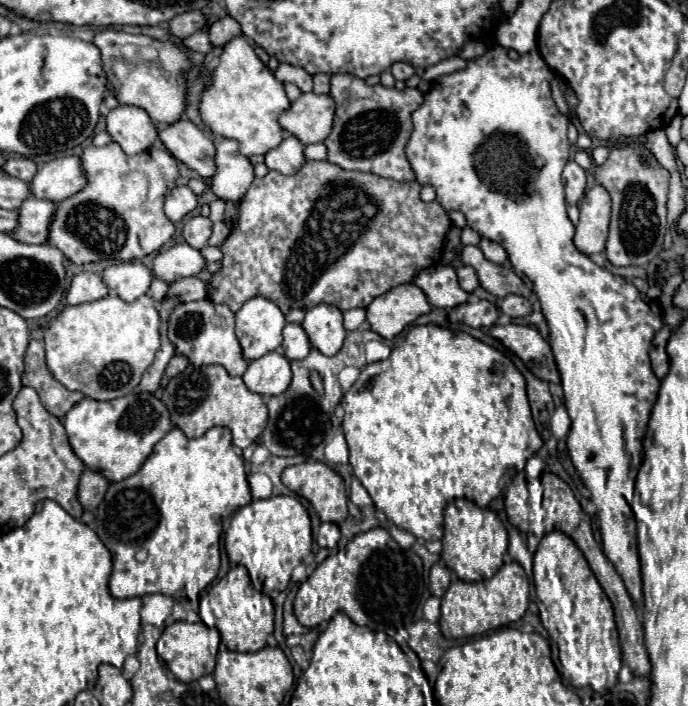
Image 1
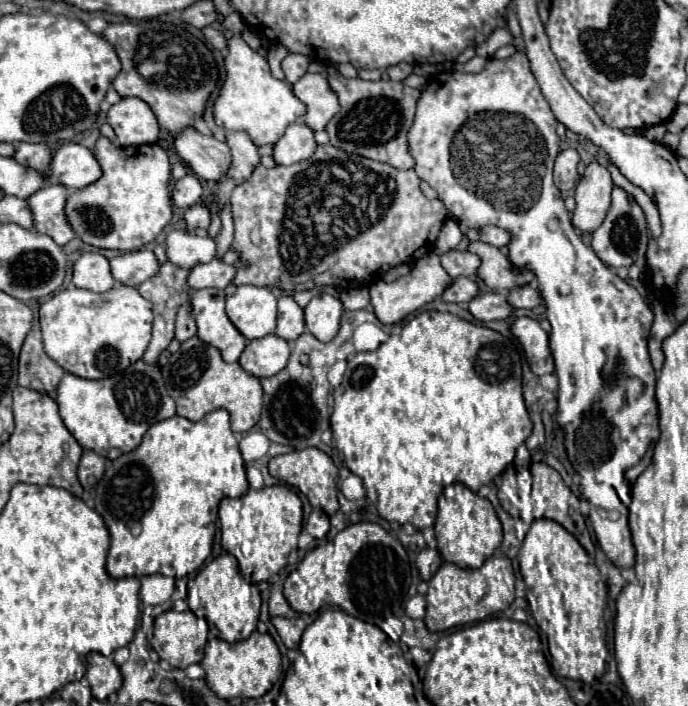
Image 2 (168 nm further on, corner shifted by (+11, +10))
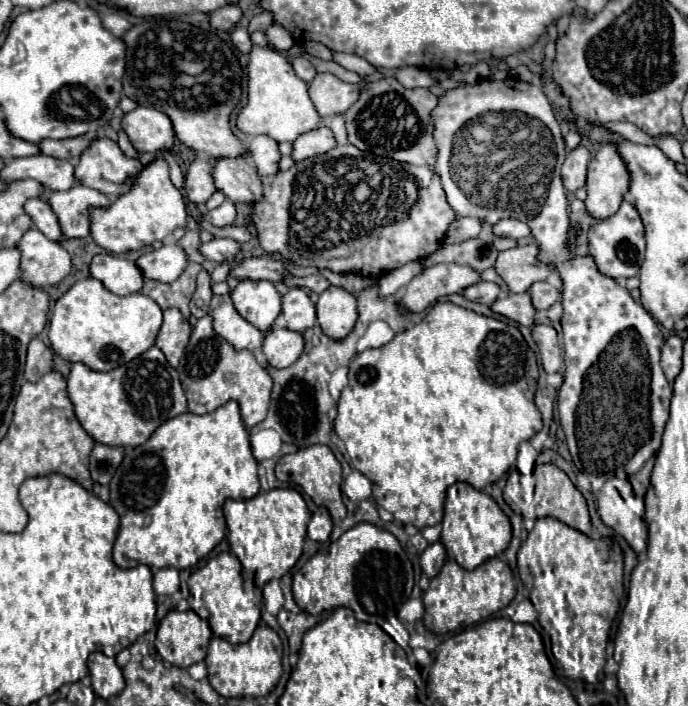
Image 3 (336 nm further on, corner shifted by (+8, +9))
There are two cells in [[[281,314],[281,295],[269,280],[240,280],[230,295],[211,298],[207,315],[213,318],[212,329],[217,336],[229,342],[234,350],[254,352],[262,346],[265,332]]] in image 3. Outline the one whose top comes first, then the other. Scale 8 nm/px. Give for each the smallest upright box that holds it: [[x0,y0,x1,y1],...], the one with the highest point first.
[[230,280,281,333],[207,295,265,352]]

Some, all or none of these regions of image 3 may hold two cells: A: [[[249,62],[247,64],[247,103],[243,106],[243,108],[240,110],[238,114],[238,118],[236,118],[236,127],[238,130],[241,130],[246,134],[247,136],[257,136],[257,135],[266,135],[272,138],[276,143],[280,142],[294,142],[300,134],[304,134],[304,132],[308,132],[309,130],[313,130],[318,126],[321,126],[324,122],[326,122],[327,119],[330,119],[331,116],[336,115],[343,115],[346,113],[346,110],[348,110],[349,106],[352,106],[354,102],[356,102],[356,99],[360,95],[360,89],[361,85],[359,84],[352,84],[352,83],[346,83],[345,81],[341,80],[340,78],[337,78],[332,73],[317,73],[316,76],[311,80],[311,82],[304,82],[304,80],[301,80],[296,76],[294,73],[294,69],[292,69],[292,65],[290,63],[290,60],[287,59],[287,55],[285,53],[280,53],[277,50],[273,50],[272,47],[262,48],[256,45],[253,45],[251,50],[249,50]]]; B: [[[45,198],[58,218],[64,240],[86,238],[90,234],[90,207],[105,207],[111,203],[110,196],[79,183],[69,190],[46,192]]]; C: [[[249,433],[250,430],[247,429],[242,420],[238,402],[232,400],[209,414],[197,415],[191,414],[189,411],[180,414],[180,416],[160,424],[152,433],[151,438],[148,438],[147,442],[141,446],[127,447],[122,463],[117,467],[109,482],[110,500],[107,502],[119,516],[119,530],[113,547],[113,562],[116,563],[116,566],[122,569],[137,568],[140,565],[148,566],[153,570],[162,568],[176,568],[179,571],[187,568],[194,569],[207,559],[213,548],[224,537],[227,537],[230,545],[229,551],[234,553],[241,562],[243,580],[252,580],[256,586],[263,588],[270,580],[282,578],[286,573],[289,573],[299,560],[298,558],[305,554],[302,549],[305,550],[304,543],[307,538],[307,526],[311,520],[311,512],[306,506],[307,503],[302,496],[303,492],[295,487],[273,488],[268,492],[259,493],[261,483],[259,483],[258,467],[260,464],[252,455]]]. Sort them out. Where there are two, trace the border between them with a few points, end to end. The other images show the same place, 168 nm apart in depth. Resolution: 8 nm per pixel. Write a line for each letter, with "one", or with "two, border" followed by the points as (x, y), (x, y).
A: two, border (307, 83), (308, 95), (315, 111), (323, 122)
B: one
C: two, border (259, 493), (247, 499), (228, 498), (222, 504), (222, 513), (226, 525), (225, 536)

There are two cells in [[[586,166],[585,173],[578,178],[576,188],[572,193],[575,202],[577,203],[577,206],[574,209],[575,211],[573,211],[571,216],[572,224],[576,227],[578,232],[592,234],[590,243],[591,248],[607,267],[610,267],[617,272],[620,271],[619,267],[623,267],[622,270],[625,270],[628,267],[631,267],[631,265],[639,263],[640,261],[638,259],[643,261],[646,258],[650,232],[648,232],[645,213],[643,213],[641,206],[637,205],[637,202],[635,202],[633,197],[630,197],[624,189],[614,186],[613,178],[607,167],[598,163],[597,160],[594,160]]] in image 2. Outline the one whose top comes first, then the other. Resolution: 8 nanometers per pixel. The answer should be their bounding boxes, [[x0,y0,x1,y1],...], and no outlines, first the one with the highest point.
[[571,160,614,234],[591,186,650,272]]

